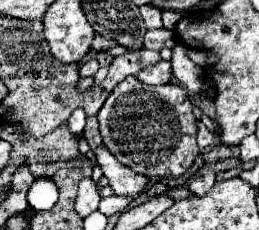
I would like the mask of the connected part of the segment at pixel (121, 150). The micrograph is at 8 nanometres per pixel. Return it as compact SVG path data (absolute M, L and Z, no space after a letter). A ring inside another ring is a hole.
M135 77L123 79L99 109L103 145L129 169L145 177L181 177L197 155L197 125L187 91L177 85L145 85Z

